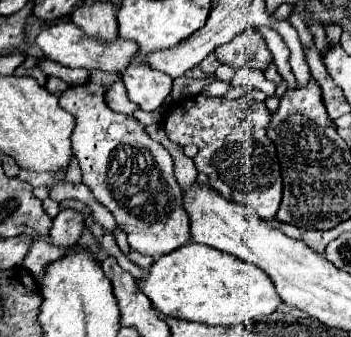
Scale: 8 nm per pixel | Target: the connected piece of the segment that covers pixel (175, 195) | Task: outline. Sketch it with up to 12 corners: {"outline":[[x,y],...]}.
{"outline":[[91,71],[59,103],[83,183],[131,249],[189,241],[171,155]]}

